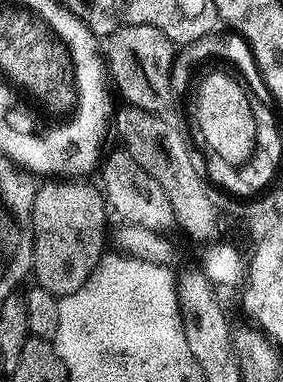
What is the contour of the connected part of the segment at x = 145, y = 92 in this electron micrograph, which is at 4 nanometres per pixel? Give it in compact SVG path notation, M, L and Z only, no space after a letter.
M148 24L122 26L104 42L106 68L113 89L117 93L119 90L131 107L153 112L161 111L161 106L171 101L169 78L175 53L175 43L170 42L160 28Z

